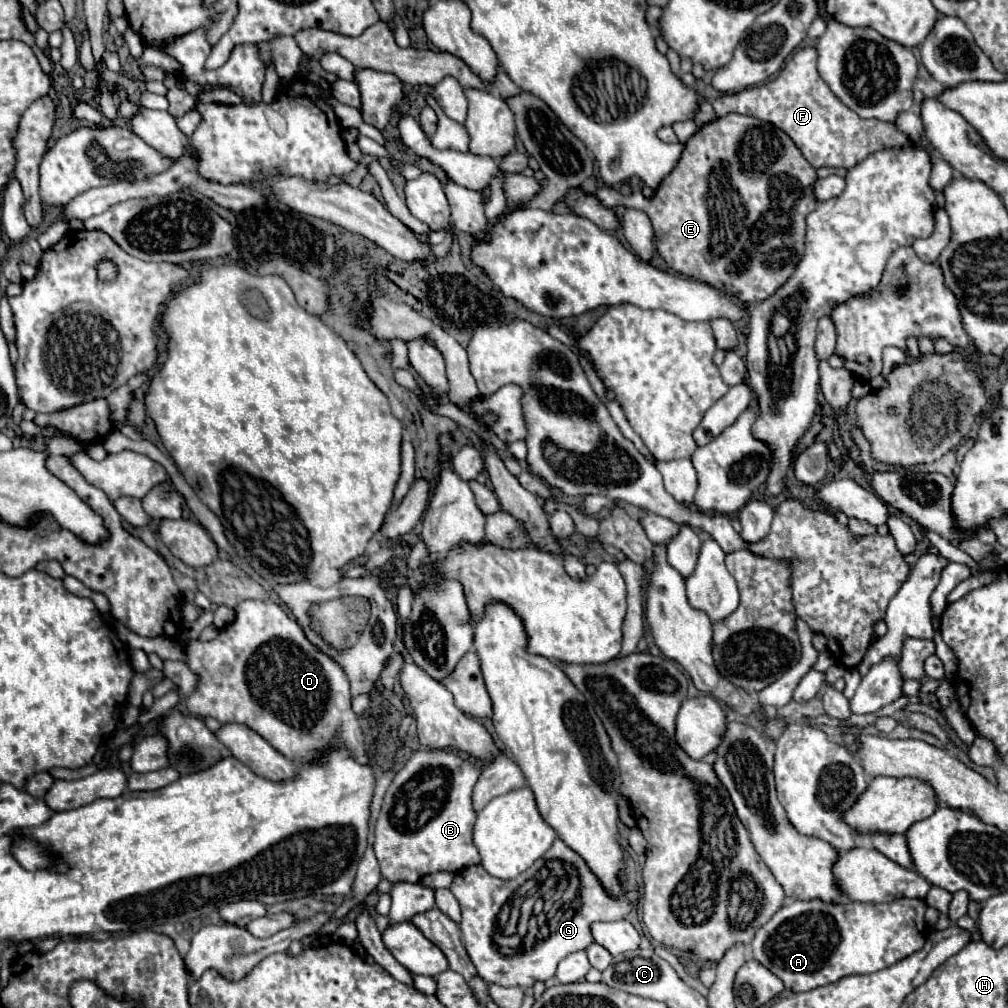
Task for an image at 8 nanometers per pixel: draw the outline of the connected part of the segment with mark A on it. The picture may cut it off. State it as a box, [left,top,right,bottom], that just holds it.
[752,899,928,993]

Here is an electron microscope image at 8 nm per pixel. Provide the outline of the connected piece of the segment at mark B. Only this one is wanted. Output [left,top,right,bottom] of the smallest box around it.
[374,751,480,883]

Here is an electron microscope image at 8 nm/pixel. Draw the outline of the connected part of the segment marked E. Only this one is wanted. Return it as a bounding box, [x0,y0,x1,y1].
[594,113,816,303]

